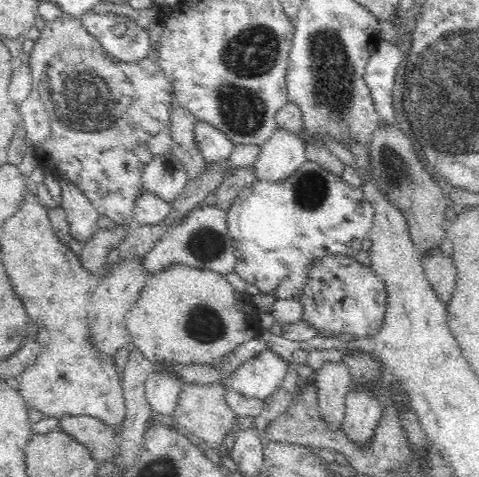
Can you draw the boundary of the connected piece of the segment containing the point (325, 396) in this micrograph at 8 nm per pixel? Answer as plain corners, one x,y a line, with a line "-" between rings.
327,362
315,371
318,406
323,422
331,430
339,430
346,418
346,395
352,383
349,368
343,362

